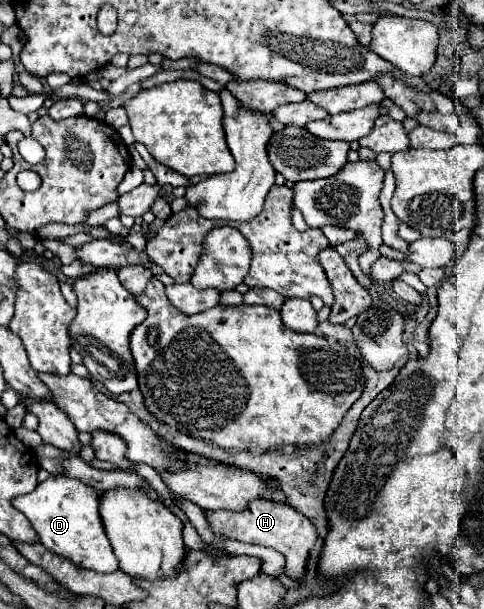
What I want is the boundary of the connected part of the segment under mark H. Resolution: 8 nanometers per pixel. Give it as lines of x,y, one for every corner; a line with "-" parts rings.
258,498
258,500
252,500
248,504
248,508
242,512
230,512
230,510
214,510
212,512
212,510
208,510
204,514
206,514
206,520
208,520
214,536
274,548
286,558
286,574
292,580
296,580
304,574
310,546
314,546
314,542
316,542
316,530
312,528
310,520
304,514
296,512
292,506

